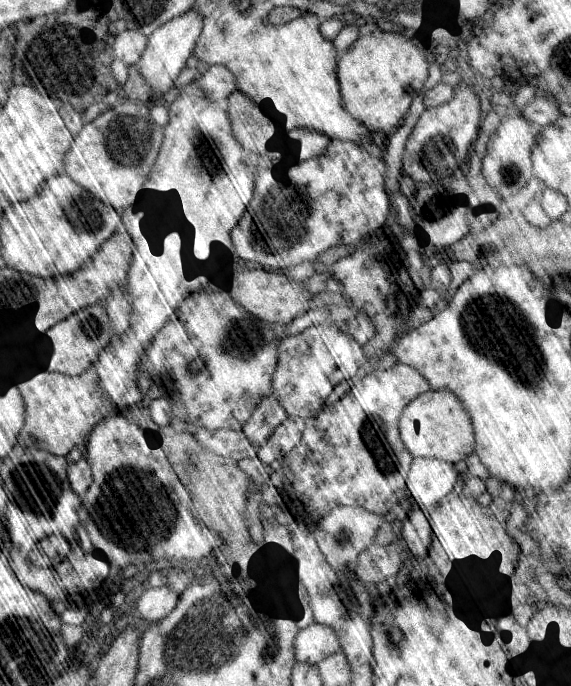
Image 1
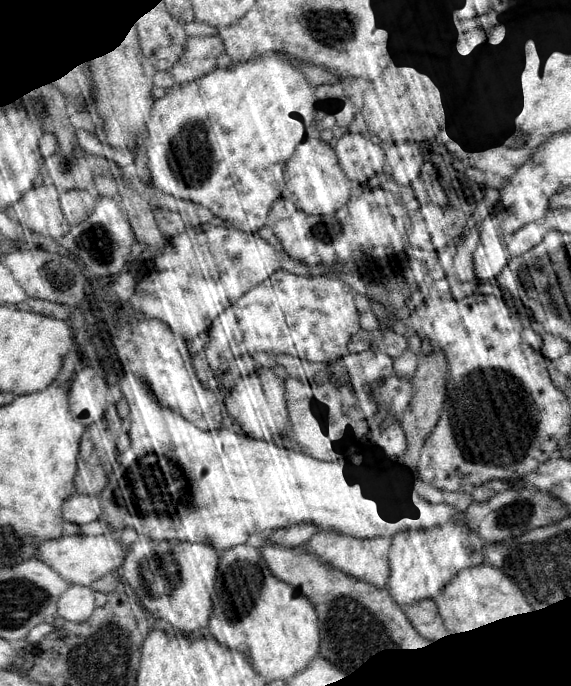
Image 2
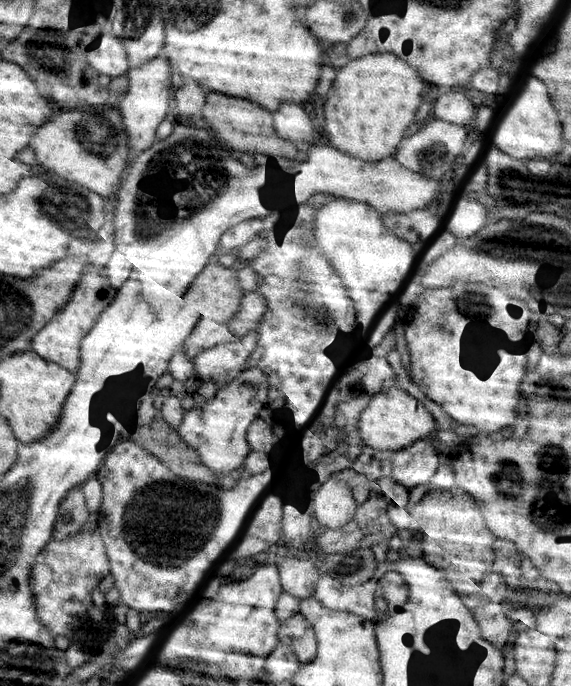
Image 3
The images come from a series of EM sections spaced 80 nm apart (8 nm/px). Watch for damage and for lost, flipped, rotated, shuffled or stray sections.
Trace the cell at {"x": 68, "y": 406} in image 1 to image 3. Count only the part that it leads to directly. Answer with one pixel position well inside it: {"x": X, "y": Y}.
{"x": 32, "y": 392}

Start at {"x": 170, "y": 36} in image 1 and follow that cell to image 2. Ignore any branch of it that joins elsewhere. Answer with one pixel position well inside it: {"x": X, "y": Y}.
{"x": 82, "y": 560}

